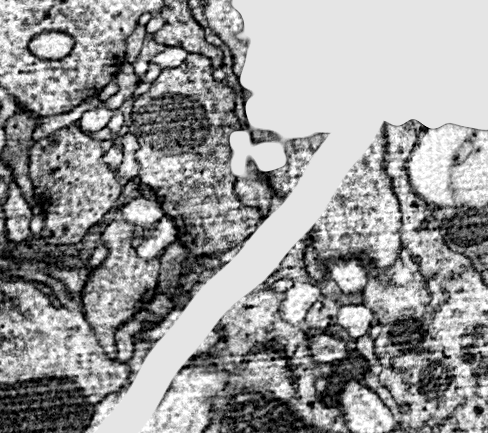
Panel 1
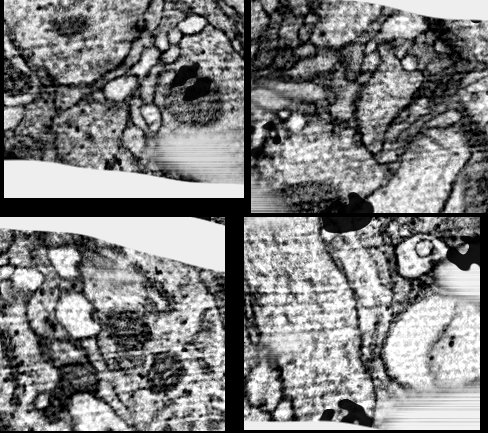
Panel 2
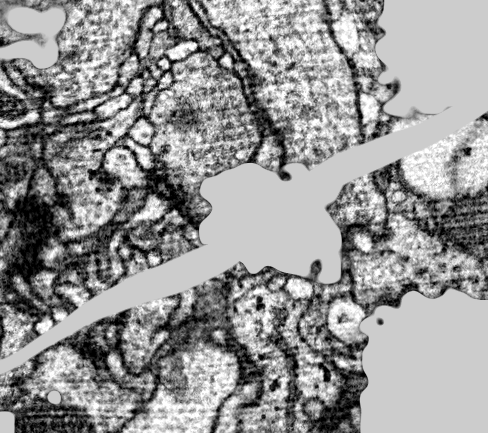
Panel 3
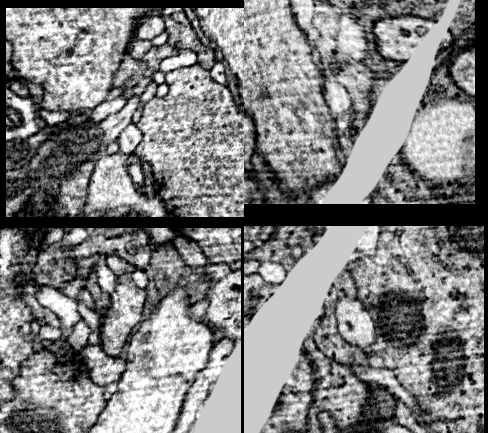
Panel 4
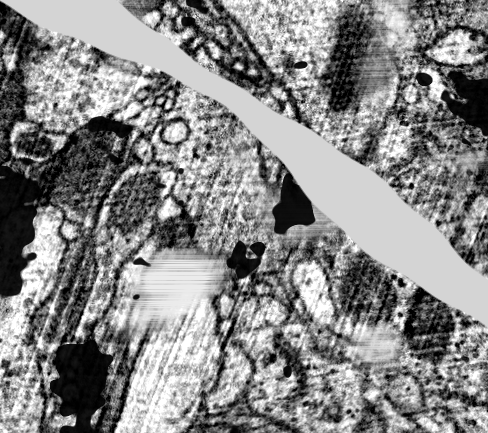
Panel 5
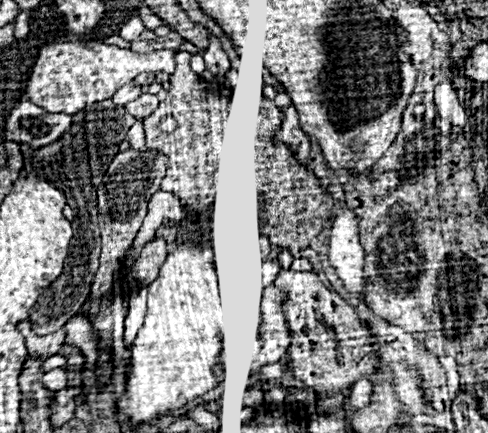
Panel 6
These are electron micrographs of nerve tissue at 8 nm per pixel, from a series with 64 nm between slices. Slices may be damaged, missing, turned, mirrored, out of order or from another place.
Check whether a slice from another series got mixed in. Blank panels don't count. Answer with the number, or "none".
none

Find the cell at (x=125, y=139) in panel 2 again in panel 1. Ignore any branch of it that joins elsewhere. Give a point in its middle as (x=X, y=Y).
(x=113, y=158)

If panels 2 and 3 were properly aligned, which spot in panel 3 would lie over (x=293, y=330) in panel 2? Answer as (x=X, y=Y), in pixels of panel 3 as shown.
(x=292, y=114)

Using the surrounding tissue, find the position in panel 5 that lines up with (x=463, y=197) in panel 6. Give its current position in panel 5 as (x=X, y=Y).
(x=468, y=167)

